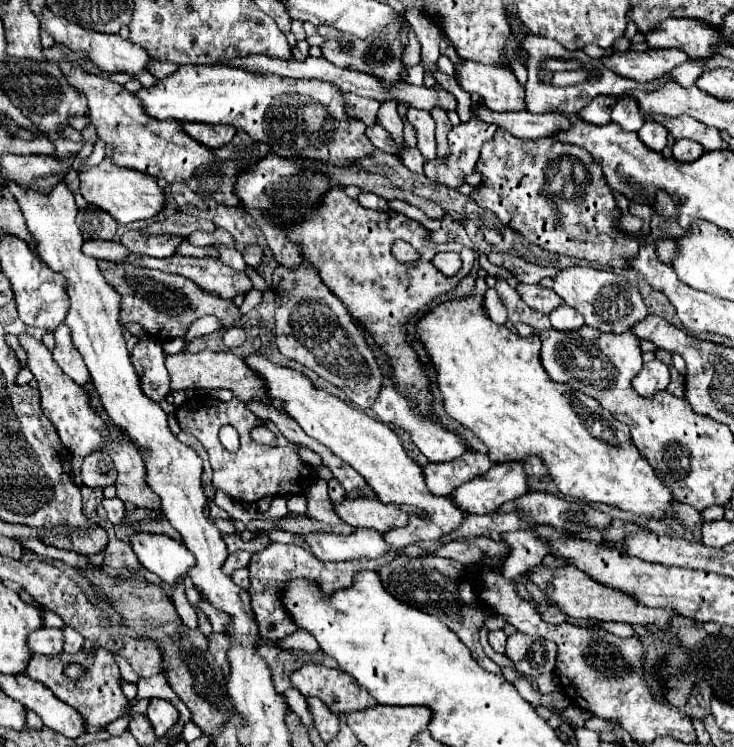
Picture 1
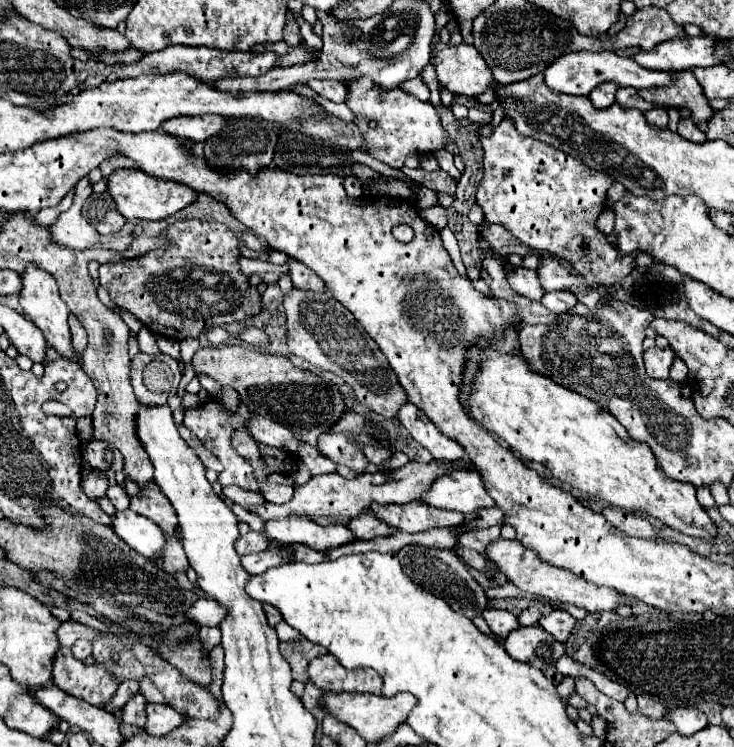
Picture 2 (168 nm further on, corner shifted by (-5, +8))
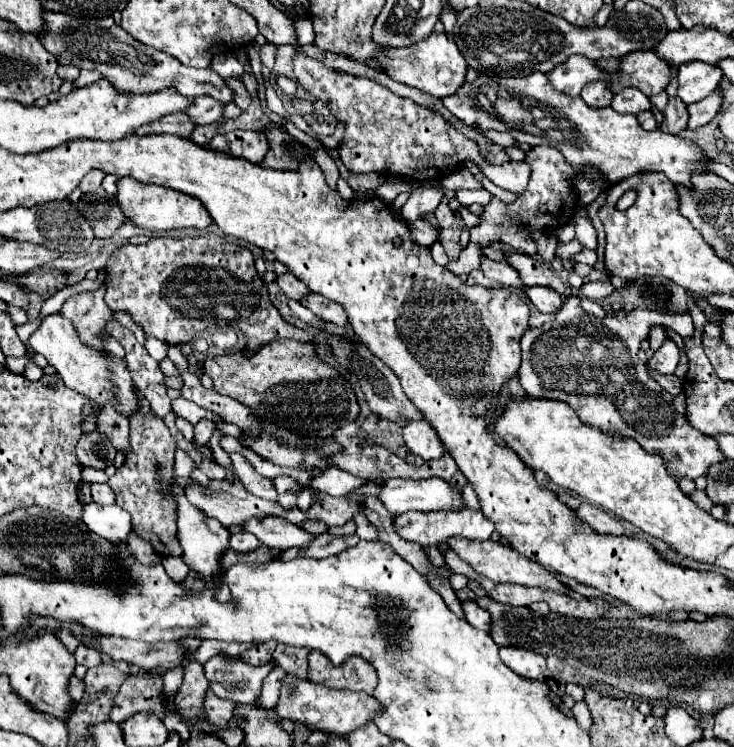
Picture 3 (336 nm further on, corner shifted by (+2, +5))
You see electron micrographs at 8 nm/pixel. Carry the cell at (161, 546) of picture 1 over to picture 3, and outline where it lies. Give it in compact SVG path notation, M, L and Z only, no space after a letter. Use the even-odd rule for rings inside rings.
M89 503L83 507L83 521L93 533L113 543L127 543L127 537L133 531L129 513L119 505L103 507L97 503Z

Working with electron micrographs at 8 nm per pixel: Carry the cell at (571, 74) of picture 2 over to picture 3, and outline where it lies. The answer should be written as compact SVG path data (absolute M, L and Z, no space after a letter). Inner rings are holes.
M569 57L565 63L553 67L547 73L549 83L569 95L569 97L579 97L581 89L591 83L591 81L615 81L619 77L619 73L615 71L605 71L601 69L595 61L589 61L587 57Z

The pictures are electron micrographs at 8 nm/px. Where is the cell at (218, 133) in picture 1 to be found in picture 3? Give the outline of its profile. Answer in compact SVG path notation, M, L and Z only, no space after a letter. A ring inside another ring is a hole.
M173 113L169 117L161 117L161 121L153 121L149 125L143 125L137 129L137 135L159 135L159 133L171 133L183 139L189 139L195 129L195 123L187 113Z

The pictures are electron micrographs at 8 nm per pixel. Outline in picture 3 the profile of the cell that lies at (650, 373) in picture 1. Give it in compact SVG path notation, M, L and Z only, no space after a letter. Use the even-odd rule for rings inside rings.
M665 341L655 355L647 361L647 367L657 371L657 373L673 373L679 365L679 347L675 345L675 341Z

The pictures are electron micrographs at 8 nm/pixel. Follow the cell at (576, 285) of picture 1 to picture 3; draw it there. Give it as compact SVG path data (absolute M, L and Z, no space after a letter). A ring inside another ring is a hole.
M517 251L507 253L507 257L509 257L509 265L519 271L525 287L537 287L537 285L549 287L551 269L547 265L539 265L539 261L533 259L531 255L517 253Z

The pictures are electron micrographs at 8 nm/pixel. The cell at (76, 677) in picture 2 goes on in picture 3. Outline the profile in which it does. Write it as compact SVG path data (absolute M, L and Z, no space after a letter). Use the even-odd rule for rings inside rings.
M73 675L73 677L69 679L69 683L67 683L67 691L69 691L69 695L71 695L71 699L73 699L75 703L81 701L83 695L85 695L85 681L79 679L77 675Z

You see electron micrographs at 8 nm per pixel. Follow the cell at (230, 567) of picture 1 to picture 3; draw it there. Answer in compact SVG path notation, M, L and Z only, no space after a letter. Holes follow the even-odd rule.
M235 533L231 535L231 549L239 551L239 553L251 553L259 547L261 543L257 541L257 537L253 537L251 533Z

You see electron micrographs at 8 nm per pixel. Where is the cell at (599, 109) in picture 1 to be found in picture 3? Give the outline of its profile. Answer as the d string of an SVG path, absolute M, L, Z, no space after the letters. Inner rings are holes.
M591 81L581 91L581 97L589 107L607 107L613 99L613 93L605 81Z

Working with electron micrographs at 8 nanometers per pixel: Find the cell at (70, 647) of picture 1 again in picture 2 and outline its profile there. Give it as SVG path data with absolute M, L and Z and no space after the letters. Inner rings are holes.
M80 640L80 642L74 644L72 652L74 652L74 656L76 656L78 660L86 660L86 658L92 654L92 644L90 644L88 640Z

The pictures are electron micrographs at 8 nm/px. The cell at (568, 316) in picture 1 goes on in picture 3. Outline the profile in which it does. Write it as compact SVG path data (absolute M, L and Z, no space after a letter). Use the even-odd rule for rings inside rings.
M533 287L533 289L527 289L525 291L527 293L527 297L529 297L529 301L541 311L541 313L557 313L559 309L561 309L561 305L563 305L563 297L557 293L557 291L553 291L553 289L549 289L549 287Z

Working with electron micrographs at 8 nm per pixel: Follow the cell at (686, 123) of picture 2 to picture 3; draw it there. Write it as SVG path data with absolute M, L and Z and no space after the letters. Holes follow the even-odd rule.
M675 97L675 99L669 99L667 107L665 107L665 121L661 123L661 129L665 129L667 133L681 133L683 129L687 129L687 121L689 121L689 111L687 111L687 105Z

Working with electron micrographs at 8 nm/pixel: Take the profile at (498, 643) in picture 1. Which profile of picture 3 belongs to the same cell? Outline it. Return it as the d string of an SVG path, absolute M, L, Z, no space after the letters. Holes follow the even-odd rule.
M463 601L461 607L463 607L463 611L465 611L467 621L469 621L473 627L483 629L483 631L491 631L491 623L493 623L493 621L491 621L491 615L489 615L485 609L481 609L475 601Z

